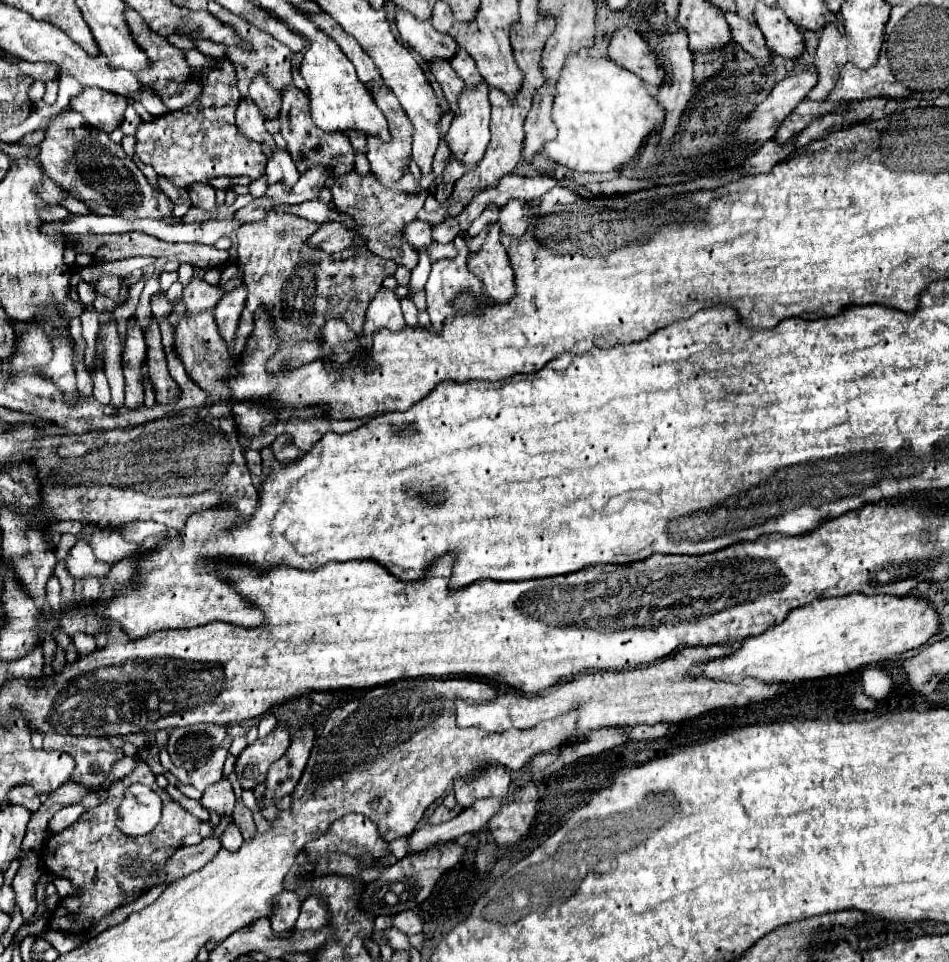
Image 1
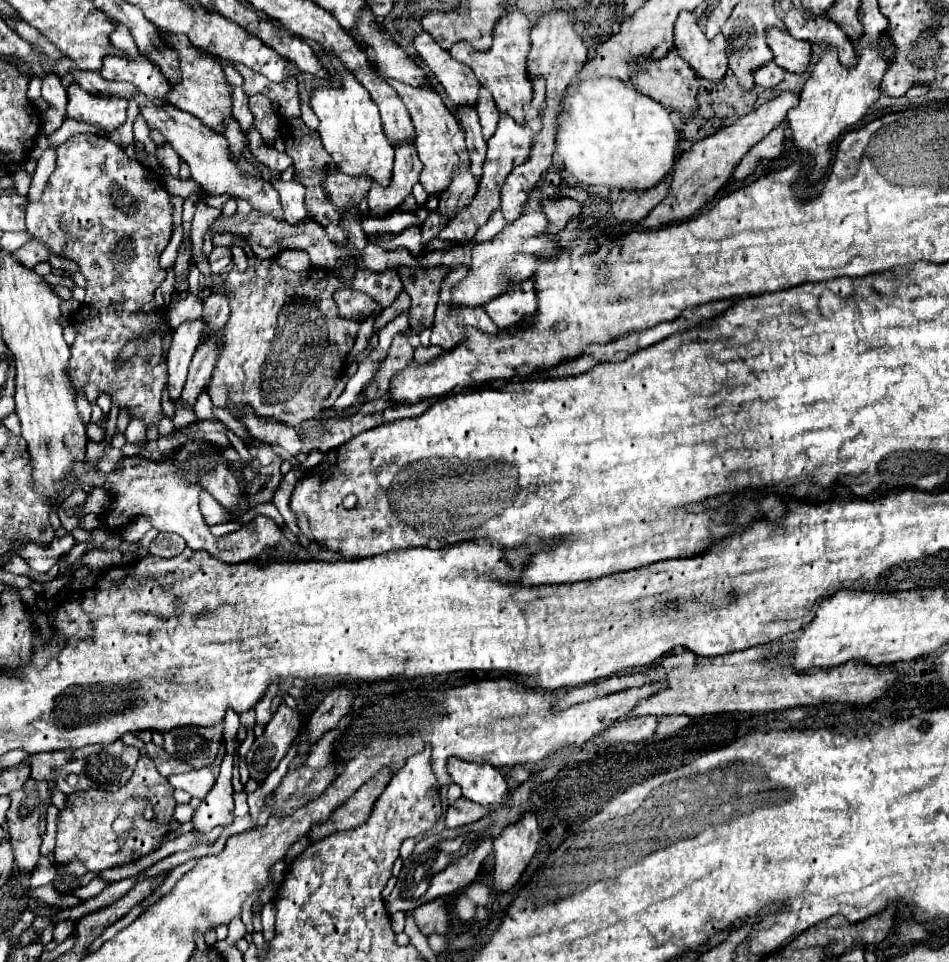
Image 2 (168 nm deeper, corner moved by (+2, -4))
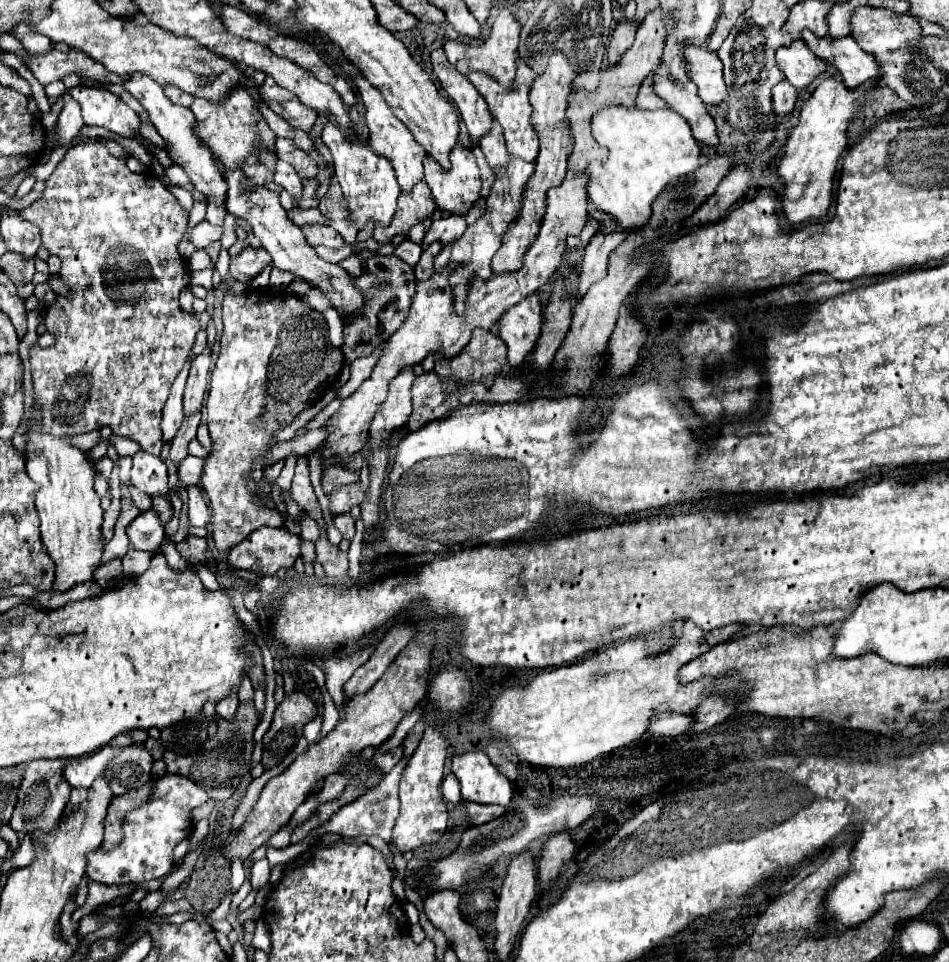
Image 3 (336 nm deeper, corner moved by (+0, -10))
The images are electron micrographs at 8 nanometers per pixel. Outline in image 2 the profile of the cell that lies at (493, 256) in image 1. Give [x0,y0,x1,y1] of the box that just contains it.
[485,280,535,330]

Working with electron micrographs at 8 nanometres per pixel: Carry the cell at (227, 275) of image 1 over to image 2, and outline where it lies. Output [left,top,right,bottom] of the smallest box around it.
[203,292,229,330]

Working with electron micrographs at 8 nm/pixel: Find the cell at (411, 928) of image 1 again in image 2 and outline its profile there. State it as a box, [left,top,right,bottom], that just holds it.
[413,900,447,934]

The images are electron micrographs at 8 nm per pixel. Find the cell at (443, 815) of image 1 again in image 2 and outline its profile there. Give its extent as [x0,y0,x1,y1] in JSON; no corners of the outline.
[445,798,489,828]

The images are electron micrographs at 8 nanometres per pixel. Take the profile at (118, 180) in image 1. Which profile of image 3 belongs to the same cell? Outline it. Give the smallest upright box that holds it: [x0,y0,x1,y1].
[19,142,201,456]

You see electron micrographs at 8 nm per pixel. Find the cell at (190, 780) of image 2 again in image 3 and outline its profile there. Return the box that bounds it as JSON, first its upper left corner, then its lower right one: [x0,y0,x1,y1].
[87,774,209,884]

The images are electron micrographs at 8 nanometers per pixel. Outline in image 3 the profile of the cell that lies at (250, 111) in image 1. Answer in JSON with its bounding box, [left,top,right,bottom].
[275,160,303,198]

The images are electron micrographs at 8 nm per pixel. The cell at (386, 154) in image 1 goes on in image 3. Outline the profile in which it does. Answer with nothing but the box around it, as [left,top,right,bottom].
[373,182,437,244]

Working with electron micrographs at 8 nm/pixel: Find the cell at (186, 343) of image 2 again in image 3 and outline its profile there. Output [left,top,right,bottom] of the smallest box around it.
[163,360,191,442]

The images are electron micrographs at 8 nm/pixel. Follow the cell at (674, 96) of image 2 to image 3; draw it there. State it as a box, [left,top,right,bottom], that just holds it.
[655,70,719,148]

